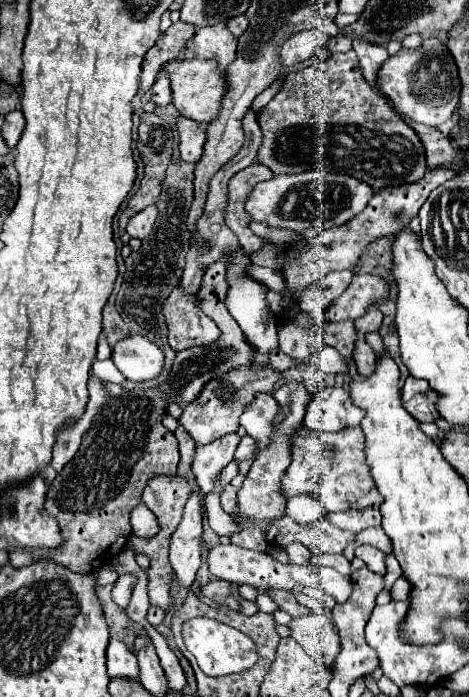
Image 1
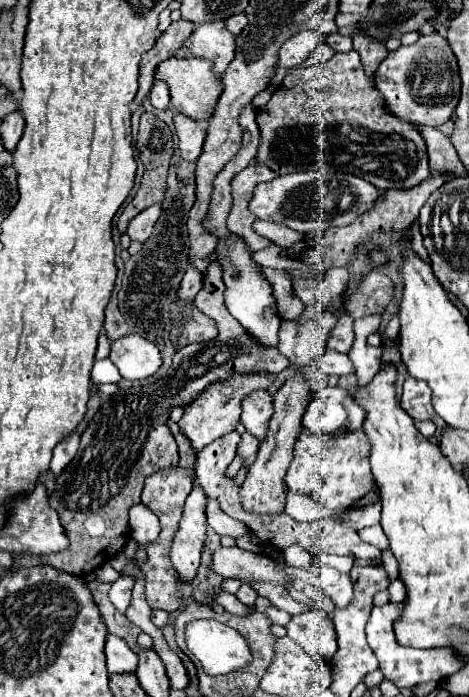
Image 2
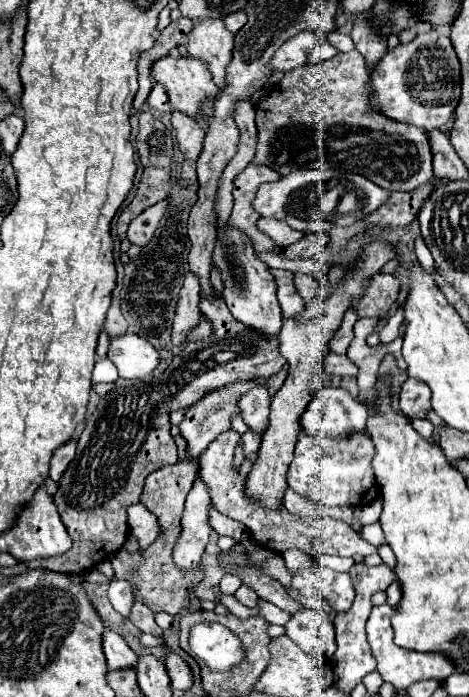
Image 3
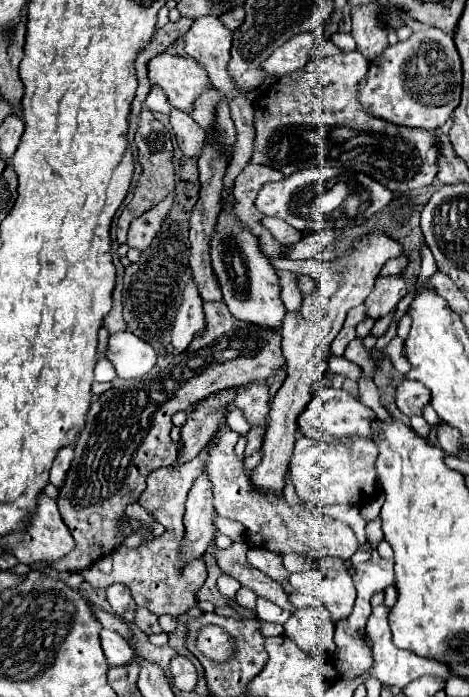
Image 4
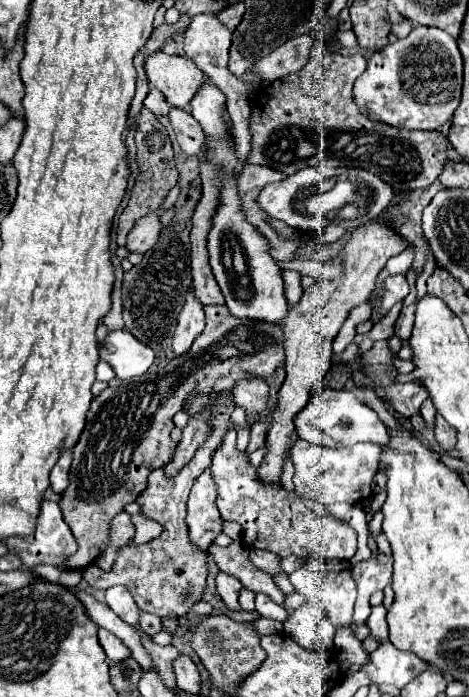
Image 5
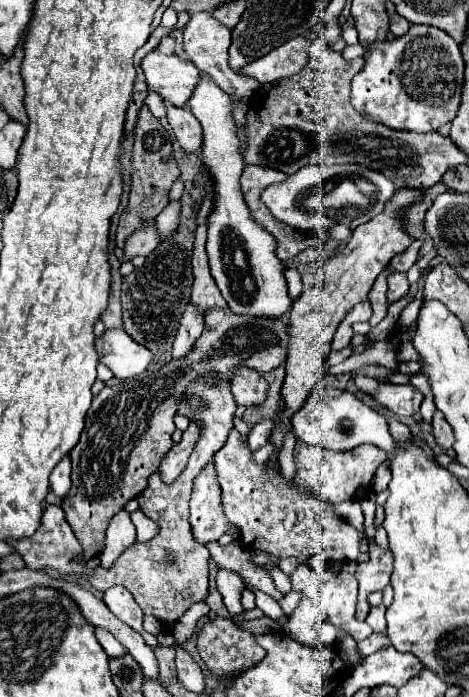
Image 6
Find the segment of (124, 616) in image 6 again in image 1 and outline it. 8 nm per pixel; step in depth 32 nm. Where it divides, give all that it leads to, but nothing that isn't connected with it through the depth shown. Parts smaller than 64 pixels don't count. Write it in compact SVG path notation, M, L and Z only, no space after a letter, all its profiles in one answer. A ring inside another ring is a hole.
M122 574L116 584L114 584L114 590L112 590L112 600L120 606L120 608L126 608L128 602L130 602L130 596L132 596L132 590L136 586L136 574Z

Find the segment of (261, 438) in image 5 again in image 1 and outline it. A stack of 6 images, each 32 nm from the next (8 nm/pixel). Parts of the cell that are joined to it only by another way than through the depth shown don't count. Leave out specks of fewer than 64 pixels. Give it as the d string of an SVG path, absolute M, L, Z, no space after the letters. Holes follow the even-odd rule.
M244 436L236 448L234 460L238 462L238 472L244 476L248 474L252 462L254 462L254 446L256 446L256 442L250 436Z

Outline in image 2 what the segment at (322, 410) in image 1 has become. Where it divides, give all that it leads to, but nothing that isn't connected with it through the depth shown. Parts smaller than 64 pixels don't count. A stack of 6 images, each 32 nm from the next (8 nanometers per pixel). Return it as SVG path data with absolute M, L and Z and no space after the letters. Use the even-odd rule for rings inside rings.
M324 388L310 402L302 426L310 432L324 436L362 428L366 412L352 400L350 392L344 388Z

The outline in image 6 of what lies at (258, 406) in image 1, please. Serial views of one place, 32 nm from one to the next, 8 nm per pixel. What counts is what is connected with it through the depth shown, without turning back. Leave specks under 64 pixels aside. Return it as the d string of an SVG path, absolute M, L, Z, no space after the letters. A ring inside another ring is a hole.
M238 368L232 380L232 396L238 406L258 408L264 404L268 392L268 382L254 370Z

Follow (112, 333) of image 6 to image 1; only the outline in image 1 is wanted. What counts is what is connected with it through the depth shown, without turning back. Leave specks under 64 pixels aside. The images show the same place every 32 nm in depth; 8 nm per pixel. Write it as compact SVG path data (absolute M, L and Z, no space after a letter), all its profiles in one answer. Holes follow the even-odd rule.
M128 336L112 350L112 360L118 370L136 382L154 380L164 368L164 352L144 336Z

